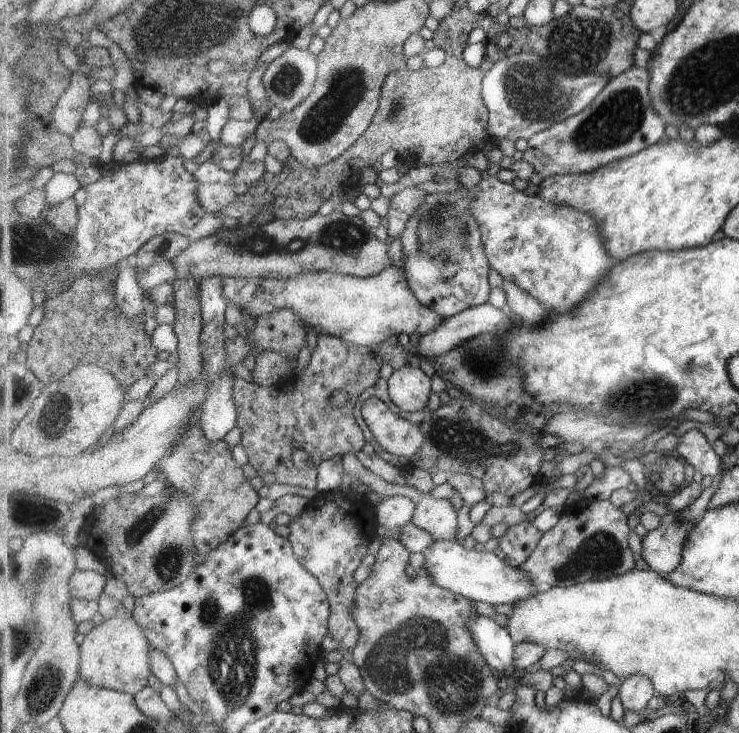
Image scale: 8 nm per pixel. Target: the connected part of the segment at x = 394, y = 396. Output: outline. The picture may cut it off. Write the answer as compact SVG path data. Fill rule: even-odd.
M408 364L393 373L388 391L391 400L404 412L424 411L432 398L432 377L419 366Z

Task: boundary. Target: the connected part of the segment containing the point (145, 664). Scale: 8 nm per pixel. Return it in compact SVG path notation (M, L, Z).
M132 618L105 619L95 626L80 645L80 677L92 686L132 693L136 696L148 684L150 668L150 644L146 631Z

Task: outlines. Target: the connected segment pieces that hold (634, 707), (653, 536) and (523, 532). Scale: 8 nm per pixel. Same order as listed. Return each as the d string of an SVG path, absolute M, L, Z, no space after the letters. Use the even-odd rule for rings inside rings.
M638 674L623 680L618 696L626 710L639 713L652 702L654 696L658 696L658 692L649 676Z
M676 513L664 514L664 524L642 538L640 558L647 562L650 569L663 575L674 572L682 563L689 534L701 520L699 517L692 522L680 524L674 518Z
M534 521L521 522L511 526L499 539L499 545L494 551L502 560L519 569L529 558L534 555L545 533Z

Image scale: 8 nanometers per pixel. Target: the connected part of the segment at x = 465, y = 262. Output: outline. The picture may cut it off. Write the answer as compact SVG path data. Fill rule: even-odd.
M470 189L451 193L433 193L411 218L402 236L406 275L412 290L424 305L445 319L459 315L490 300L492 264L484 249L482 229L472 212Z

